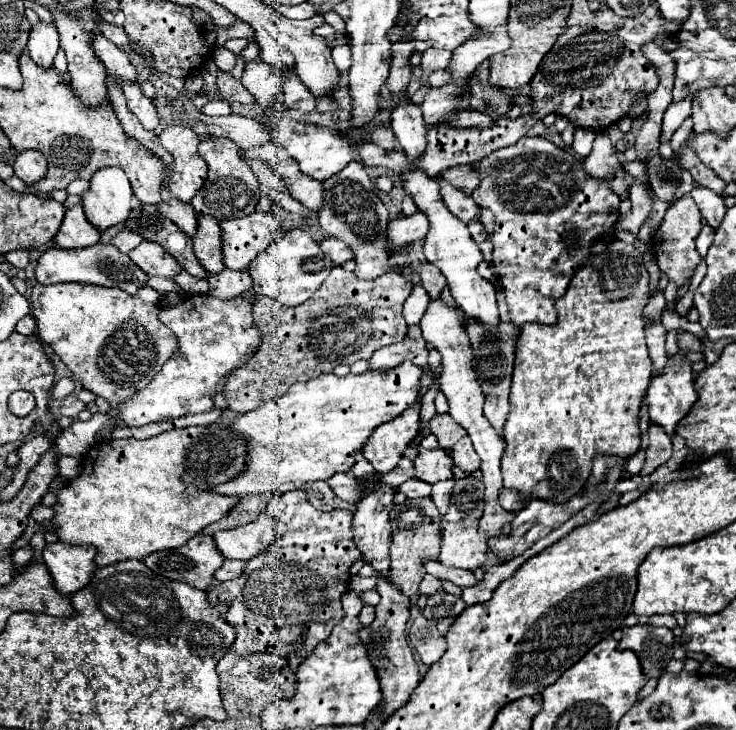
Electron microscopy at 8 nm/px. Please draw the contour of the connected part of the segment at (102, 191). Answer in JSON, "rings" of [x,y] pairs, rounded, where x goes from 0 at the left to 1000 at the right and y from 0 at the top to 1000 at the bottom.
{"rings":[[[140,229],[124,242],[121,259],[110,264],[110,281],[118,300],[143,316],[175,297],[178,267],[173,240],[159,229]]]}

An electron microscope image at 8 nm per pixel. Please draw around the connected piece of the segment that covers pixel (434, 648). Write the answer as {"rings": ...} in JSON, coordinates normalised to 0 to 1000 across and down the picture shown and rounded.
{"rings":[[[569,842],[561,851],[556,862],[556,875],[577,911],[588,911],[605,895],[602,870],[596,870],[594,859],[586,851],[580,851],[575,842]]]}

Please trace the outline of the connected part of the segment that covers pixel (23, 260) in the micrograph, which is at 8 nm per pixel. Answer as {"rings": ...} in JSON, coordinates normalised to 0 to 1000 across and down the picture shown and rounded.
{"rings":[[[26,341],[26,344],[15,344],[12,349],[7,349],[7,358],[15,360],[23,368],[34,368],[39,360],[39,347],[42,341]]]}

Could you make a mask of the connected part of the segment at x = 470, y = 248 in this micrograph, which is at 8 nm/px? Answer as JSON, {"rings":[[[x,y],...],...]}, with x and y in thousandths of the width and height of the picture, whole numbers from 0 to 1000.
{"rings":[[[558,234],[545,240],[550,262],[561,270],[567,284],[580,295],[583,300],[583,319],[577,325],[577,352],[583,360],[596,366],[596,371],[607,379],[610,399],[618,410],[618,415],[629,423],[635,437],[648,437],[654,445],[659,445],[664,453],[673,453],[678,448],[678,429],[675,429],[675,412],[673,412],[673,393],[659,385],[648,374],[648,363],[656,358],[656,347],[643,330],[640,319],[635,316],[635,308],[613,295],[607,284],[599,275],[596,251],[591,245],[583,245],[580,240],[572,240],[572,234]]]}

